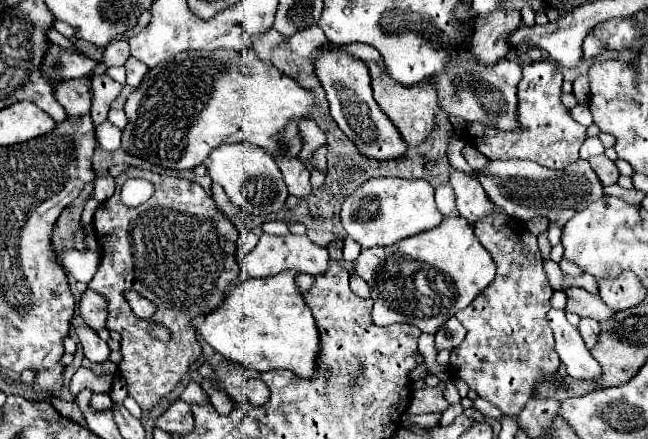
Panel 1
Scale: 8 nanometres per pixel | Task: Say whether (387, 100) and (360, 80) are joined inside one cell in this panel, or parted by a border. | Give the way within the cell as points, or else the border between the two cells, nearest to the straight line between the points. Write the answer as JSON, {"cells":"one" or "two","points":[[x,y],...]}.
{"cells":"two","points":[[367,63],[371,76],[374,100],[382,109],[382,112],[394,123],[407,147]]}

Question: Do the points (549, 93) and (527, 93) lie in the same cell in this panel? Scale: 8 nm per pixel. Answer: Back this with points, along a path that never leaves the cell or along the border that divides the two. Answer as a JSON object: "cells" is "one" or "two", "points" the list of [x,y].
{"cells":"one","points":[[539,90]]}

